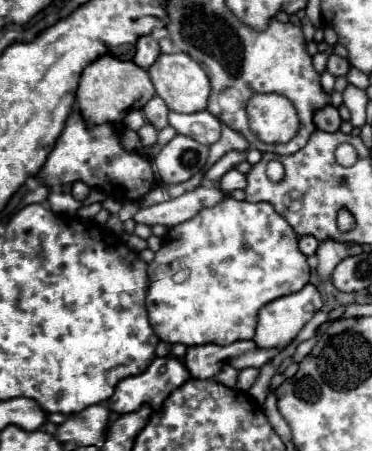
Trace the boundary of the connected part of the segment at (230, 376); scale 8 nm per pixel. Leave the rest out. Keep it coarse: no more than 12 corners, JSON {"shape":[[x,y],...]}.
{"shape":[[225,365],[215,377],[225,387],[235,387],[237,369]]}

